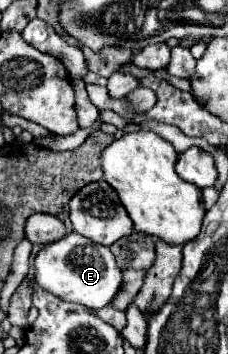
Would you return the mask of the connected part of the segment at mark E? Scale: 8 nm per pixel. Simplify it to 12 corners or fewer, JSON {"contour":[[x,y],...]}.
{"contour":[[79,233],[35,257],[37,287],[101,309],[121,287],[109,247]]}

